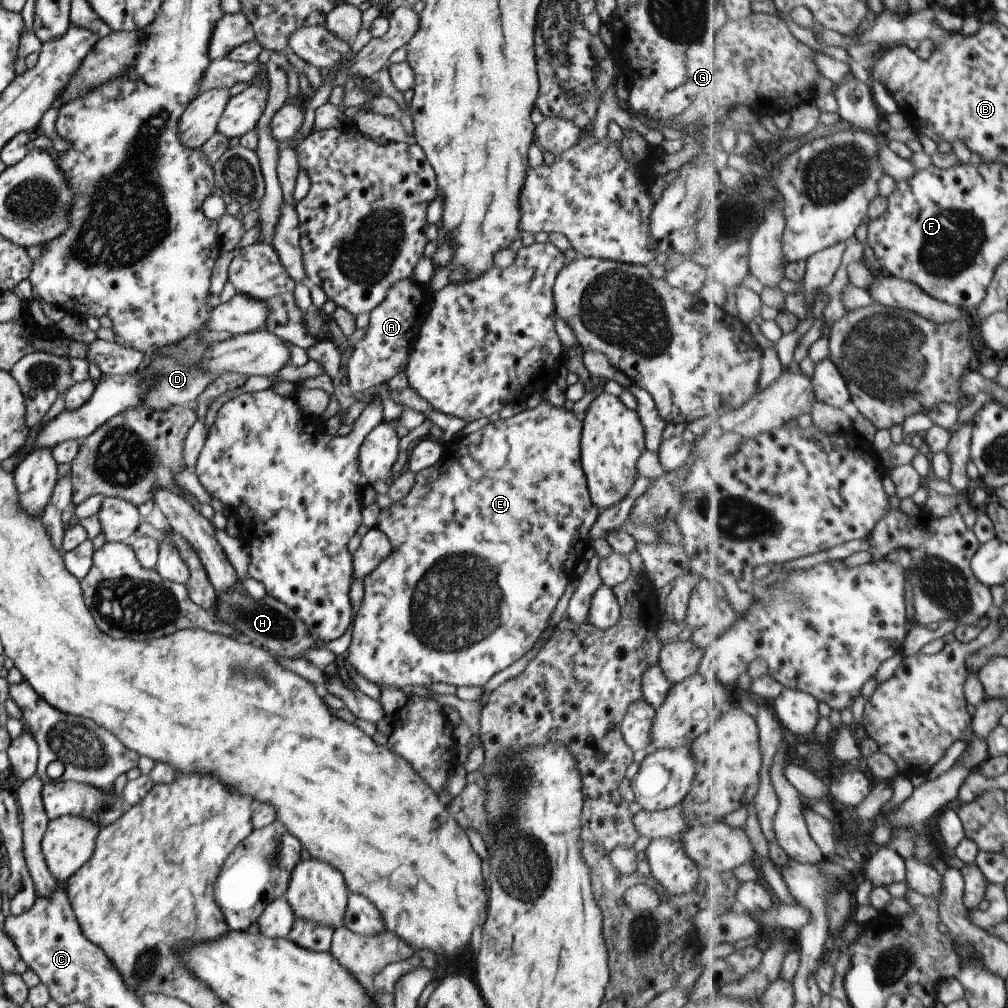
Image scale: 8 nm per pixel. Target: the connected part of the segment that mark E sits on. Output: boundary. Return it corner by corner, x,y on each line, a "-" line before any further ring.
543,400
535,408
525,408
514,413
511,418
499,418
473,433
457,436
460,440
458,443
461,443
459,451
453,452
445,448
441,458
433,466
416,472
415,484
409,490
409,494
403,500
392,501
387,508
379,509
375,526
381,534
387,536
390,553
362,580
363,596
355,612
350,644
339,661
347,662
353,672
357,672
359,676
363,676
365,680
379,687
385,685
396,689
403,686
428,687
433,682
445,682
455,687
477,686
479,688
493,674
511,666
515,660
519,660
527,650
530,650
539,634
545,629
555,604
573,579
570,565
588,555
589,529
593,526
599,512
591,504
591,498
587,492
587,480
579,462
582,426
581,417
575,416
571,410
566,410
563,406
555,408

